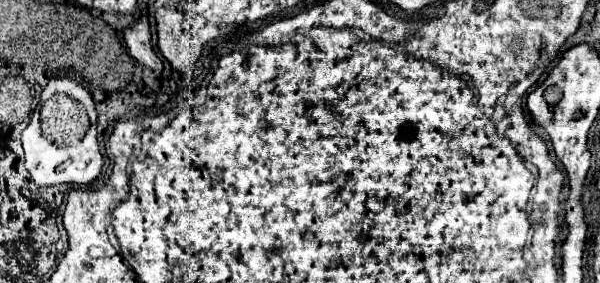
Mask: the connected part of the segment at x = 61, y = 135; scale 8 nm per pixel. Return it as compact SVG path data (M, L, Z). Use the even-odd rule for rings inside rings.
M52 79L40 95L30 115L30 125L22 133L26 169L38 185L74 183L86 185L102 171L102 155L96 139L96 109L90 93L74 79Z

